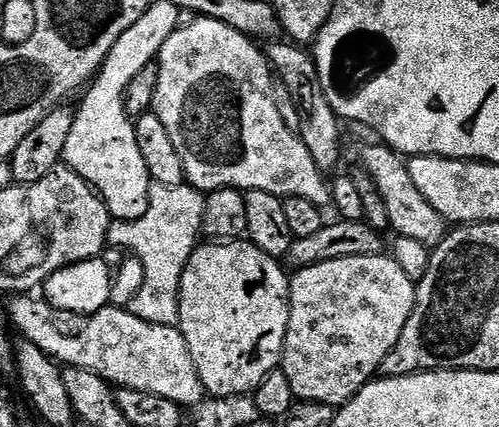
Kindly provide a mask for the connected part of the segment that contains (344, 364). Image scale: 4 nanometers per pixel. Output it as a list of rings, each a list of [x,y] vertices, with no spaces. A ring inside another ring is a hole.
[[[396,236],[395,246],[391,253],[395,256],[395,261],[388,255],[353,255],[345,259],[329,259],[325,263],[310,265],[304,269],[295,269],[290,278],[291,283],[291,306],[289,307],[289,323],[287,324],[287,334],[283,344],[283,359],[281,368],[285,375],[289,375],[289,383],[293,386],[293,395],[300,401],[317,401],[326,405],[342,407],[351,400],[355,394],[363,390],[364,385],[372,380],[382,370],[385,363],[385,355],[397,347],[397,339],[401,339],[401,331],[405,331],[405,323],[409,323],[409,315],[413,315],[415,306],[416,283],[429,271],[432,250],[425,243],[419,243],[417,239]]]

